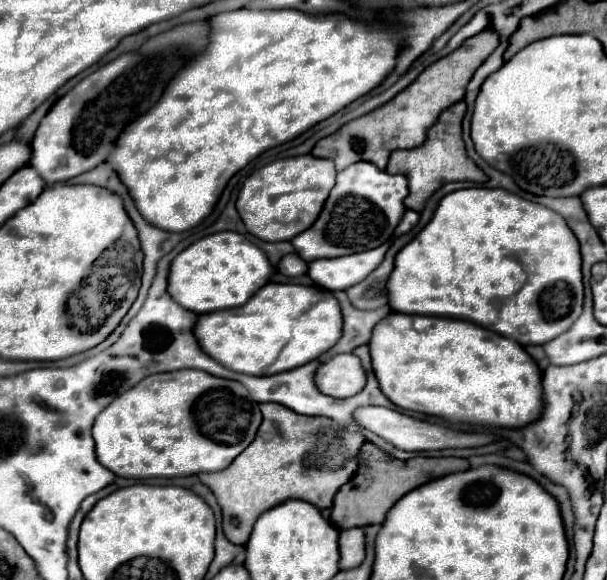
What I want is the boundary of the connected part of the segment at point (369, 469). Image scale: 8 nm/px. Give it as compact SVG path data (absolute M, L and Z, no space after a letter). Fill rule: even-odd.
M378 447L374 449L364 449L362 451L362 463L356 471L356 475L350 479L350 483L346 483L332 505L332 513L330 513L330 521L338 527L338 529L348 529L348 527L364 527L364 525L374 525L374 523L382 523L386 519L386 513L390 511L390 507L402 499L408 491L438 479L442 475L450 475L456 471L464 471L468 469L470 463L468 459L460 459L460 457L412 457L408 461L400 461L400 459L390 459L388 455L384 455ZM366 457L372 457L370 461L366 461Z

